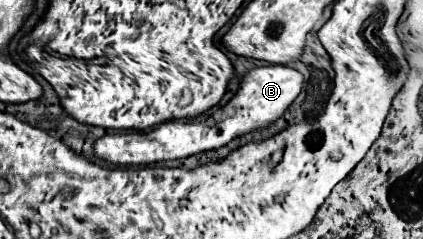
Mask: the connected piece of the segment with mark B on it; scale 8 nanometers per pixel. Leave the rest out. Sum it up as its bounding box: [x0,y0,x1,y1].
[94,66,302,166]

